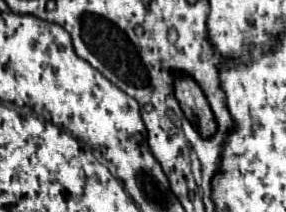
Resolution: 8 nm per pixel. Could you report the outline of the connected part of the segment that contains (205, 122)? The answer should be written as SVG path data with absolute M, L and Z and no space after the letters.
M179 77L175 79L175 95L179 99L185 117L193 125L197 125L201 137L203 139L213 137L217 133L217 121L199 85L189 77Z

